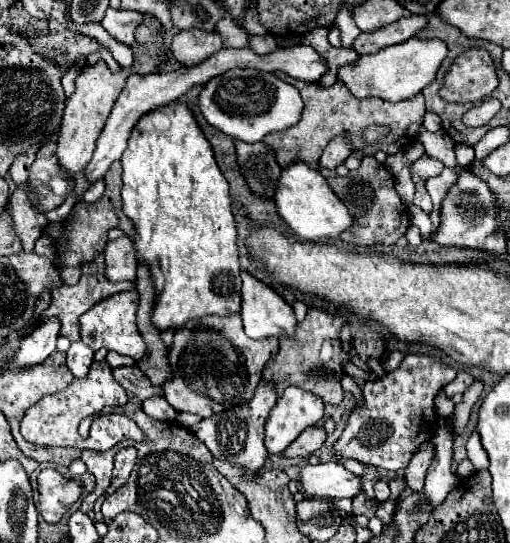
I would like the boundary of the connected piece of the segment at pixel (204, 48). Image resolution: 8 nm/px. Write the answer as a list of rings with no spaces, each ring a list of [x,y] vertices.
[[[189,29],[177,33],[171,45],[173,57],[185,67],[199,65],[207,57],[215,55],[219,49],[221,49],[221,37],[215,31],[207,33],[201,29]]]

